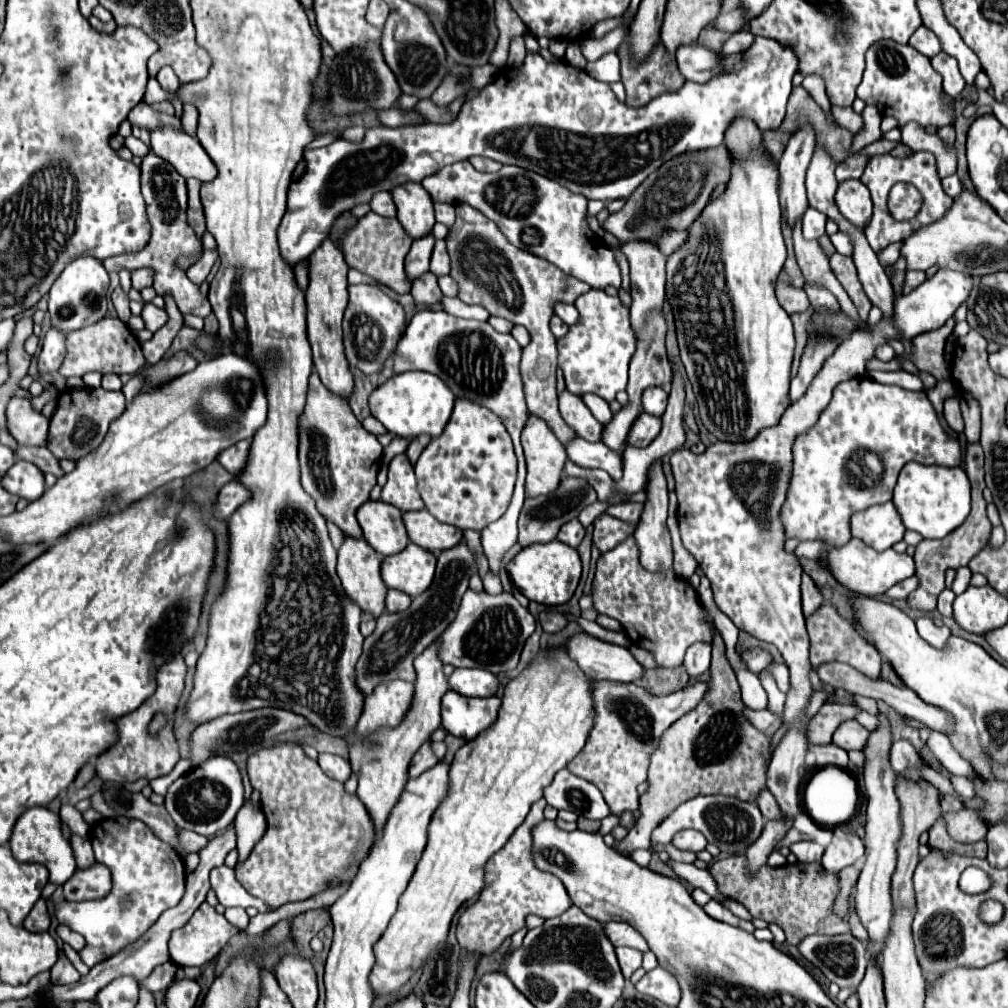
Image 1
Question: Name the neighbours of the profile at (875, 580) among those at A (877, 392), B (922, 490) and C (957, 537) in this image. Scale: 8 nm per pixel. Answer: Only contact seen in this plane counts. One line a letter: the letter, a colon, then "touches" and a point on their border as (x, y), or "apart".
A: touches (842, 544)
B: apart
C: touches (914, 564)

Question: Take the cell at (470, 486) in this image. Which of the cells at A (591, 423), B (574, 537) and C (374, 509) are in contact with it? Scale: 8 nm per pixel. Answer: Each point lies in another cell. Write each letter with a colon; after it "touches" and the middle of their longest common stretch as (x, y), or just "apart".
A: apart
B: apart
C: apart

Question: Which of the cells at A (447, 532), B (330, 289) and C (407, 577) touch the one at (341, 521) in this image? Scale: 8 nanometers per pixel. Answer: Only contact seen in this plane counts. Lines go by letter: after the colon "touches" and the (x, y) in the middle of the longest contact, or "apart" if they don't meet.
A: apart
B: touches (327, 388)
C: apart

